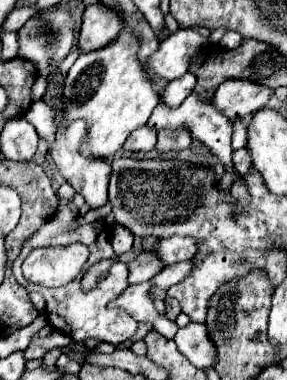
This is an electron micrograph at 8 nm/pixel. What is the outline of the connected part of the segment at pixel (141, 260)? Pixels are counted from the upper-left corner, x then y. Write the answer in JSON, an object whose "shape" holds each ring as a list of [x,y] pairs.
{"shape":[[[140,252],[130,264],[128,264],[128,284],[140,284],[148,282],[160,272],[160,260],[152,252]]]}

